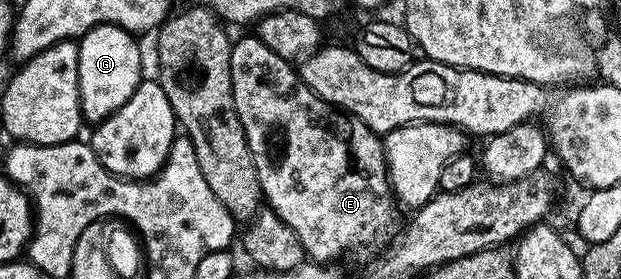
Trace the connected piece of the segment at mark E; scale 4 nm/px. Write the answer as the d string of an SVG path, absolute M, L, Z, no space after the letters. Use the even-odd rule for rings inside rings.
M255 35L232 41L230 79L234 107L258 171L263 200L267 208L273 209L278 219L298 235L305 254L317 263L336 263L332 261L347 253L383 250L397 228L398 202L388 182L388 161L384 157L383 140L378 134L366 127L366 123L329 105L317 93L310 91L293 62L270 51L270 47Z

